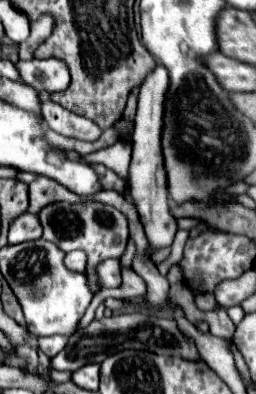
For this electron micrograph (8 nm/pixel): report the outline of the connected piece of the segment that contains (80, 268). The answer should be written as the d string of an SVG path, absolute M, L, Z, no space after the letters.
M82 250L68 252L68 254L64 256L64 264L66 264L68 268L72 268L74 272L84 272L84 268L86 268L86 256L84 256Z

